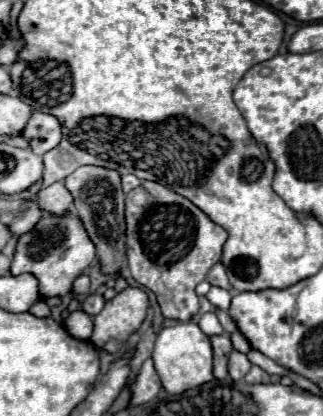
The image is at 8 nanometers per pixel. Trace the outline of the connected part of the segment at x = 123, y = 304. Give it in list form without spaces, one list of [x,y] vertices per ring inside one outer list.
[[[126,287],[114,299],[106,301],[104,309],[94,317],[94,335],[90,337],[90,341],[96,347],[106,349],[110,353],[120,353],[122,345],[128,341],[128,337],[142,325],[142,321],[146,317],[146,311],[148,311],[146,291],[140,289],[140,287]]]

